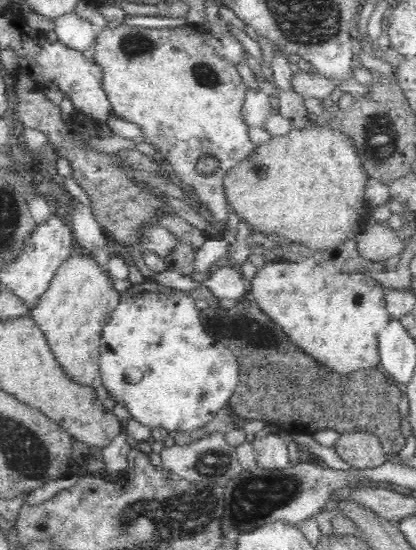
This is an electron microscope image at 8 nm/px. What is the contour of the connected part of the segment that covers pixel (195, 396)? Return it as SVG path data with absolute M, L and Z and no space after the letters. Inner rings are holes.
M145 280L121 294L118 306L104 325L99 348L101 384L113 400L128 408L132 418L151 430L163 427L176 433L202 428L220 408L228 406L229 397L236 390L238 362L232 351L208 334L194 301L186 292Z

